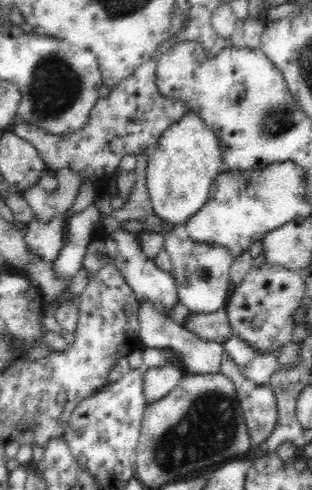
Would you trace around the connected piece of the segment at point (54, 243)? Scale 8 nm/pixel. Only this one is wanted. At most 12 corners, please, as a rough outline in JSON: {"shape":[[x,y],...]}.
{"shape":[[68,214],[33,218],[24,243],[42,261],[65,246]]}

